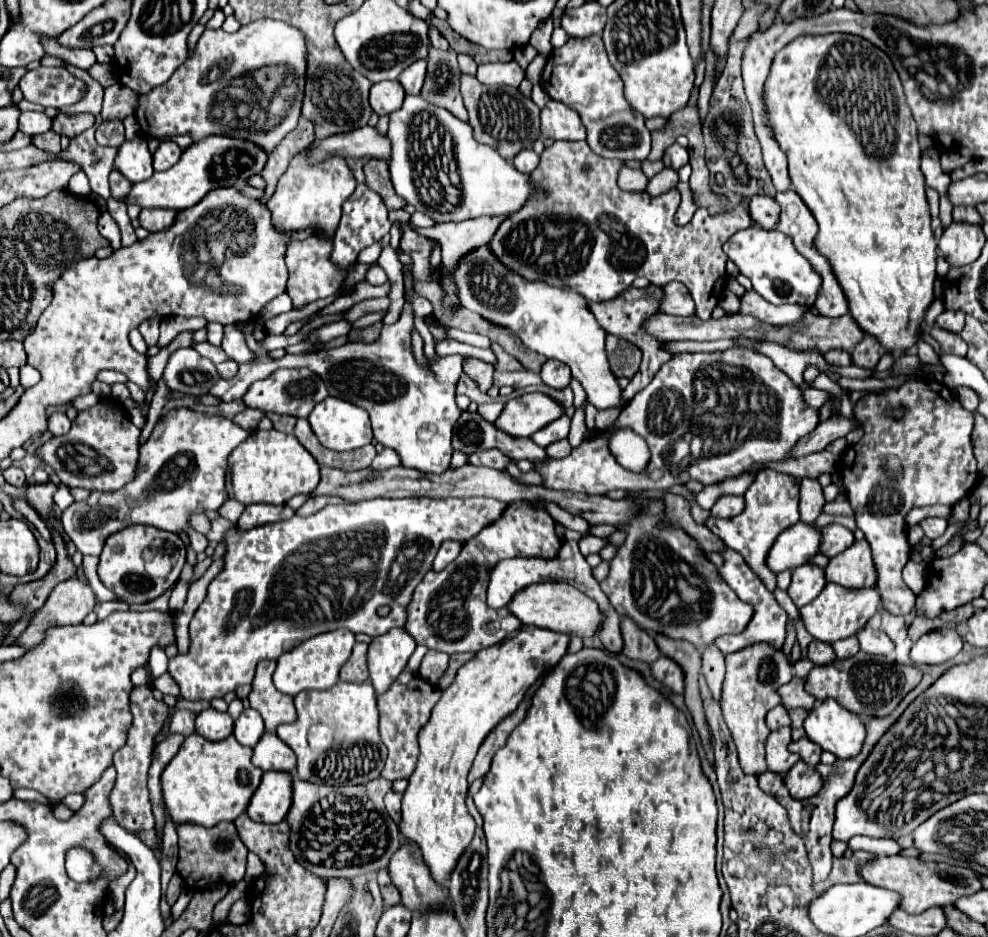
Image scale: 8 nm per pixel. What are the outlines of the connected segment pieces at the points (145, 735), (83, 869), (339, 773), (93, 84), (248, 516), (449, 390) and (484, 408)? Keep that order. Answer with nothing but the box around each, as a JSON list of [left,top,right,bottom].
[[110,686,168,835],[66,848,100,882],[276,682,386,784],[62,64,102,114],[238,504,294,530],[208,300,466,474],[478,400,504,422]]

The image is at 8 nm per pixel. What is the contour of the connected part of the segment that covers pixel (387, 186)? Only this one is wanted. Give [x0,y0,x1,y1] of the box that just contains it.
[364,158,406,210]

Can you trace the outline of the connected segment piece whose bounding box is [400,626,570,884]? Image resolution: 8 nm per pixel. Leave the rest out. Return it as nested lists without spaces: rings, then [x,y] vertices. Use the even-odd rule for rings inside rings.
[[[524,626],[516,636],[480,650],[466,666],[456,672],[454,682],[442,692],[428,724],[418,732],[420,756],[410,784],[402,796],[400,832],[422,850],[432,878],[444,882],[456,866],[458,856],[474,838],[476,822],[466,808],[466,776],[478,754],[480,744],[508,714],[512,714],[526,690],[538,682],[542,670],[556,666],[568,650],[570,636],[544,628]]]

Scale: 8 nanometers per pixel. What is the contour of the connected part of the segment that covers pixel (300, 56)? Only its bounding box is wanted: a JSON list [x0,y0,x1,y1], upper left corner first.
[136,20,304,154]

